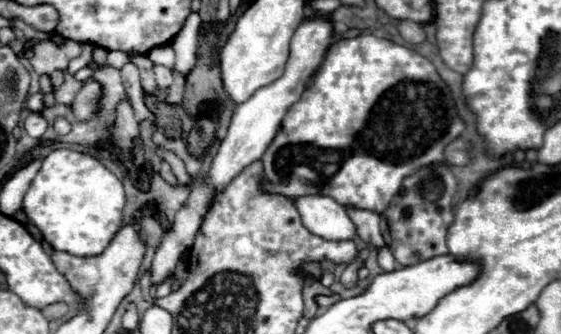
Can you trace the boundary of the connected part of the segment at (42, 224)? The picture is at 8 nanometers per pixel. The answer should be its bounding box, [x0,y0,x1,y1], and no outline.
[23,149,125,257]

